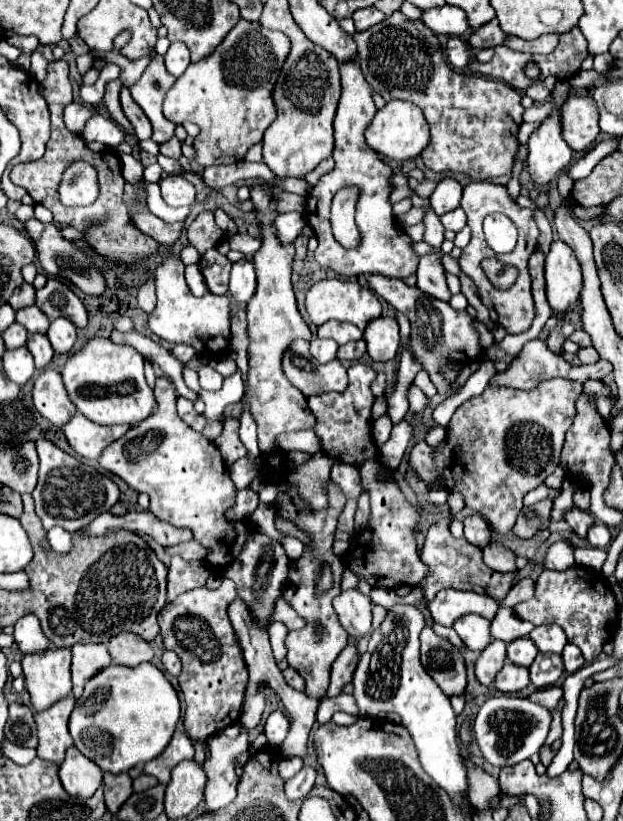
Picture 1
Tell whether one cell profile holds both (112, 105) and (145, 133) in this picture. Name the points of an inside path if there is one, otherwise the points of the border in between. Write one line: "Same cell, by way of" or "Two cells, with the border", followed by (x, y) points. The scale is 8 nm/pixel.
Two cells, with the border (124, 88), (122, 88), (120, 92), (120, 102), (124, 114), (127, 116), (127, 119), (131, 122), (131, 125), (133, 126), (135, 137)

